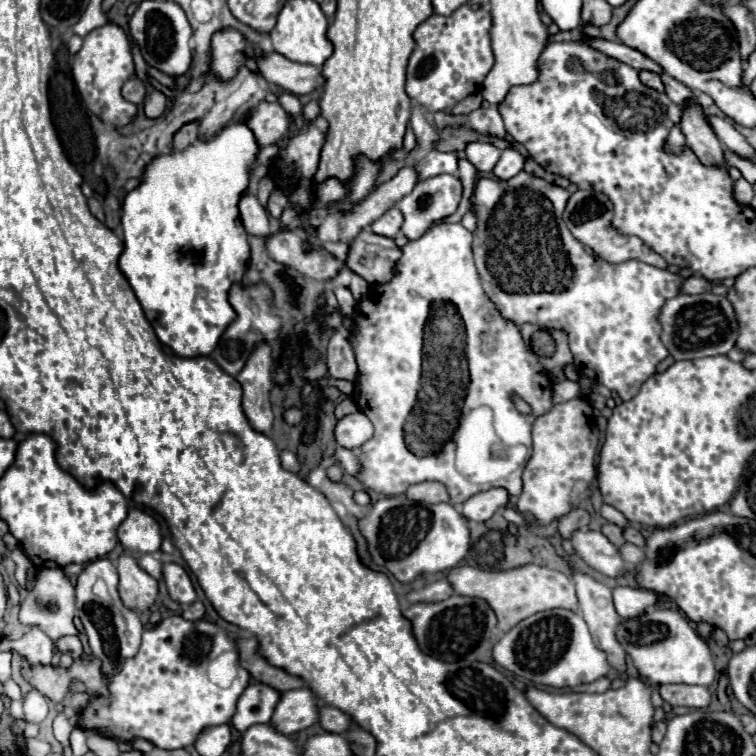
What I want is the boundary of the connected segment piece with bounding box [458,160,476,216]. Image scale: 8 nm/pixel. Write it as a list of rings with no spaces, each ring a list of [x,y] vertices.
[[[460,160],[458,162],[458,178],[464,186],[464,202],[460,206],[460,216],[468,210],[470,206],[470,196],[472,196],[472,190],[474,190],[474,184],[476,184],[476,168],[468,162],[468,160]]]

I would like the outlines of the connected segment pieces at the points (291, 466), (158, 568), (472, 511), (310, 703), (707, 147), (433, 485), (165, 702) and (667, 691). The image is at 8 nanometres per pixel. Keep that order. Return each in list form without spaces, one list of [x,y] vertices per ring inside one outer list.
[[[282,450],[280,452],[280,462],[282,462],[282,468],[292,472],[292,474],[298,474],[300,466],[298,466],[298,460],[296,460],[296,454],[288,452],[288,450]]]
[[[150,554],[138,556],[138,562],[140,562],[140,566],[142,566],[152,578],[156,578],[156,580],[162,580],[162,578],[164,578],[164,574],[162,574],[162,564],[160,564],[158,560],[154,560]]]
[[[490,488],[486,492],[468,498],[462,504],[462,516],[466,520],[486,522],[488,518],[492,518],[496,508],[506,506],[506,502],[508,502],[508,492],[504,492],[504,488]]]
[[[310,688],[288,690],[282,694],[272,724],[284,734],[296,734],[320,720],[320,700]]]
[[[696,104],[696,108],[684,108],[684,116],[680,122],[680,130],[686,136],[688,148],[698,156],[704,166],[724,168],[724,144],[716,140],[712,128],[708,128],[708,120],[704,120],[704,110]]]
[[[420,482],[408,488],[406,496],[414,502],[426,502],[426,504],[438,504],[438,502],[450,502],[448,490],[440,482]]]
[[[182,616],[164,618],[156,626],[144,630],[136,656],[126,658],[112,676],[104,676],[104,686],[110,694],[94,696],[84,706],[104,710],[86,710],[80,716],[90,716],[90,712],[94,712],[96,718],[88,720],[88,724],[102,736],[120,742],[144,738],[162,750],[188,748],[202,728],[228,724],[236,712],[236,702],[250,676],[240,674],[230,688],[218,688],[208,680],[204,670],[212,658],[234,646],[228,632],[214,622],[190,622]]]
[[[664,684],[660,686],[662,700],[672,706],[686,708],[706,708],[710,704],[710,692],[706,686],[690,686],[690,684]]]

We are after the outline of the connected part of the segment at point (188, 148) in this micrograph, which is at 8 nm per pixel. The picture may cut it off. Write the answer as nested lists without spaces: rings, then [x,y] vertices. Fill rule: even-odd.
[[[244,120],[226,126],[212,140],[200,140],[198,124],[186,124],[174,136],[172,152],[152,160],[140,186],[124,198],[124,250],[118,266],[130,282],[158,340],[178,356],[208,356],[216,348],[224,328],[236,318],[234,308],[228,304],[228,290],[234,282],[242,280],[250,258],[248,232],[240,222],[238,200],[248,188],[250,164],[256,160],[258,150],[260,146]]]

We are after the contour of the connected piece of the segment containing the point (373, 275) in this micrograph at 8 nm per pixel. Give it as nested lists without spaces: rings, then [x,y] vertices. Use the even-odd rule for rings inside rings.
[[[362,230],[350,244],[346,266],[366,282],[378,284],[392,278],[394,262],[400,258],[400,248],[394,240]]]

